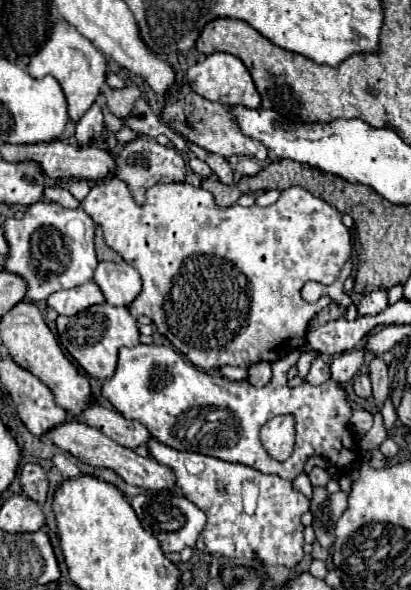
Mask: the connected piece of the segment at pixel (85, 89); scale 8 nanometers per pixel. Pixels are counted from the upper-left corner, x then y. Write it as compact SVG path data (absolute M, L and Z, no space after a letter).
M58 20L54 22L46 44L40 48L38 54L32 56L28 74L34 78L46 76L46 74L56 76L68 100L68 114L76 122L94 104L96 96L100 94L100 88L106 82L106 66L108 66L106 56L100 50L96 50L90 40L80 36L80 32L76 32L76 28L66 20Z

